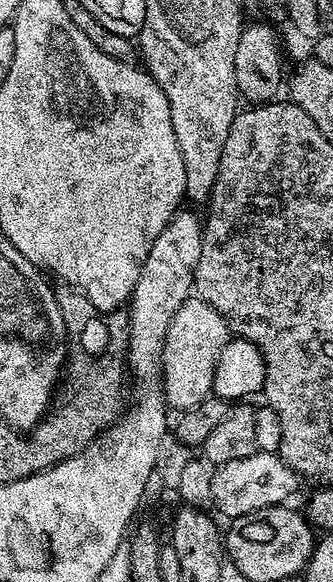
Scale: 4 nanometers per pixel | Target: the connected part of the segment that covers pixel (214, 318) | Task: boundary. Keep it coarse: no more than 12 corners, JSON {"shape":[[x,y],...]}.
{"shape":[[190,295],[162,347],[167,405],[181,414],[213,393],[231,336]]}

